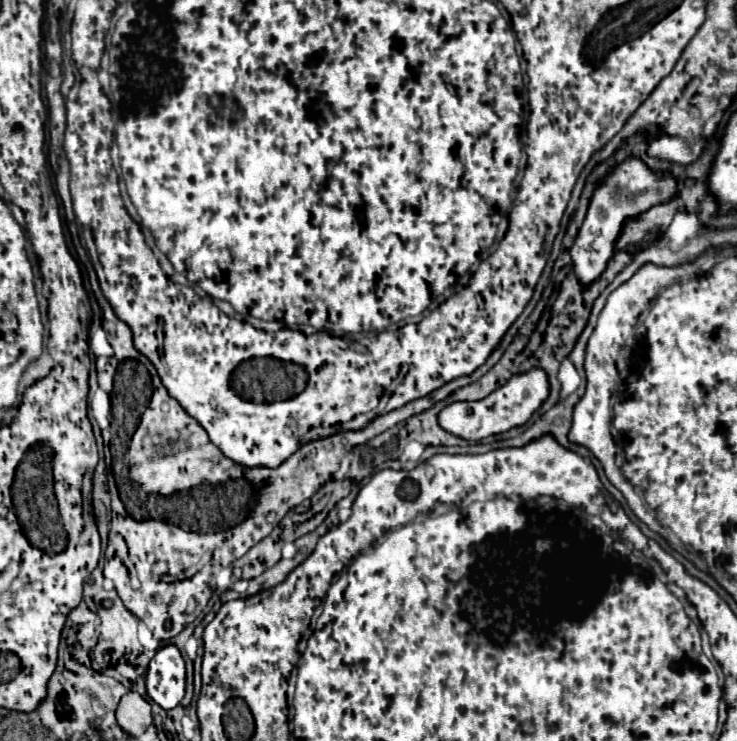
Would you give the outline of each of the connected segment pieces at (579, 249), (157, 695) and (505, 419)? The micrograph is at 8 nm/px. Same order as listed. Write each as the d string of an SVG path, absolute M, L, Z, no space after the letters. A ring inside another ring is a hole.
M630 158L620 166L616 166L594 192L586 220L570 248L578 280L582 280L582 284L590 284L590 280L596 280L600 276L602 268L606 268L610 252L614 250L618 228L622 228L622 220L626 220L626 216L634 216L634 212L644 212L646 208L650 208L650 204L670 200L674 198L674 194L676 194L676 180L668 176L656 176L638 158Z
M172 644L160 648L150 660L146 674L146 692L148 696L164 710L176 708L184 698L186 670L180 650Z
M534 368L522 376L514 376L514 380L508 380L502 388L498 388L490 396L486 396L486 400L454 402L454 404L446 406L438 414L438 424L454 436L460 436L460 438L470 440L470 442L478 442L486 436L500 434L500 432L506 432L510 428L526 424L530 420L530 416L546 400L546 396L548 396L546 372L542 372L540 368Z

